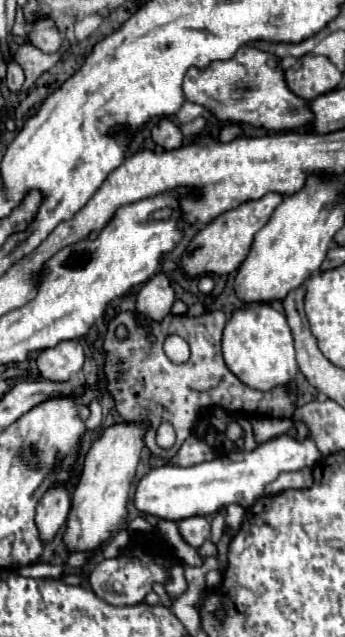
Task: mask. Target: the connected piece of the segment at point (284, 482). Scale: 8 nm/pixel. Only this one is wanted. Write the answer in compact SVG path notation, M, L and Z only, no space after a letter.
M310 469L288 471L288 473L280 473L280 477L266 487L266 495L276 495L276 493L280 493L284 489L306 489L310 485L312 485Z

